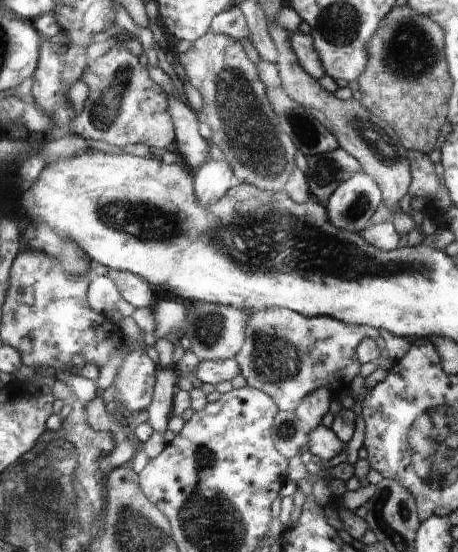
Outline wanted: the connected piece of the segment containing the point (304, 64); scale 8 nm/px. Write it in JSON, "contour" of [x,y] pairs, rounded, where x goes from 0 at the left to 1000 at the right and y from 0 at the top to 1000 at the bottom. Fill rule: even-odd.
{"contour":[[[638,56],[629,63],[629,82],[638,87],[655,121],[675,132],[686,143],[699,143],[716,136],[710,120],[703,118],[701,101],[686,82],[683,67],[655,56]]]}

